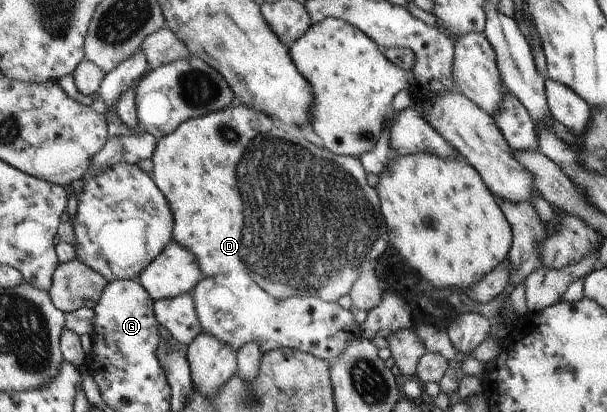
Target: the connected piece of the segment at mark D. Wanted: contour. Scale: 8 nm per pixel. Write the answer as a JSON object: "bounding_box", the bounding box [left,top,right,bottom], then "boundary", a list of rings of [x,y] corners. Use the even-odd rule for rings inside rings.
{"bounding_box":[151,105,513,299],"boundary":[[[230,105],[228,108],[184,121],[173,133],[157,139],[151,159],[154,164],[152,179],[170,202],[175,216],[173,241],[190,249],[197,256],[203,276],[236,276],[240,280],[252,278],[258,286],[278,299],[306,295],[306,292],[324,284],[332,270],[338,270],[342,266],[354,270],[374,267],[389,243],[398,249],[402,260],[408,262],[415,270],[415,274],[420,274],[423,279],[430,281],[433,288],[466,288],[476,284],[502,261],[508,260],[508,250],[510,244],[513,244],[513,230],[510,230],[509,219],[504,218],[503,210],[498,208],[481,174],[462,156],[442,158],[440,155],[427,152],[396,155],[389,159],[386,168],[379,173],[377,186],[370,188],[366,184],[367,172],[364,172],[362,164],[356,157],[335,155],[326,148],[318,148],[302,137],[302,132],[296,128],[286,132],[278,128],[265,114],[258,114],[244,106]]]}

